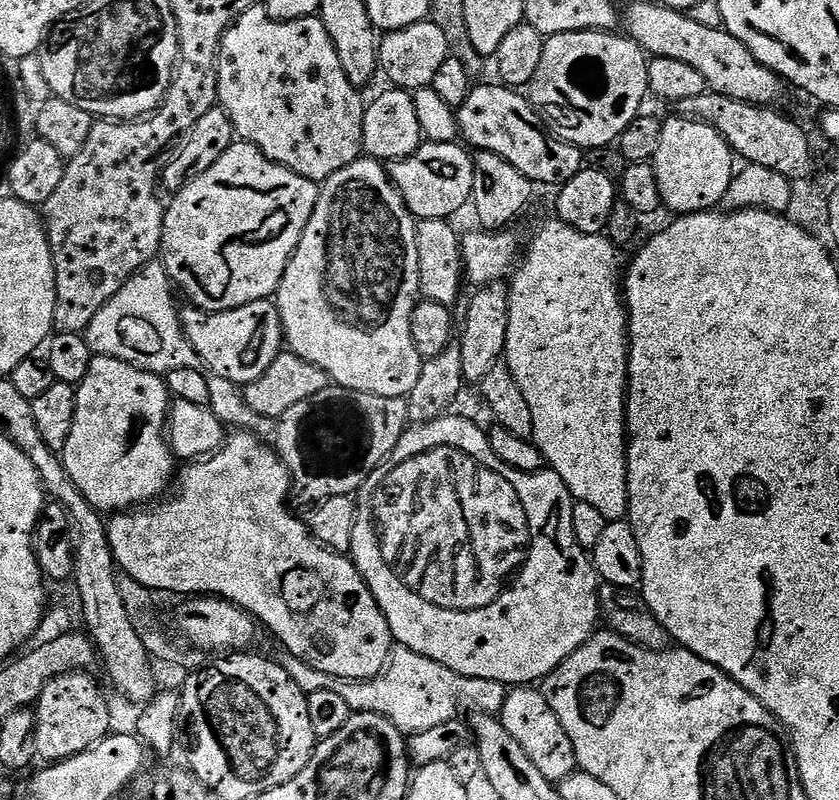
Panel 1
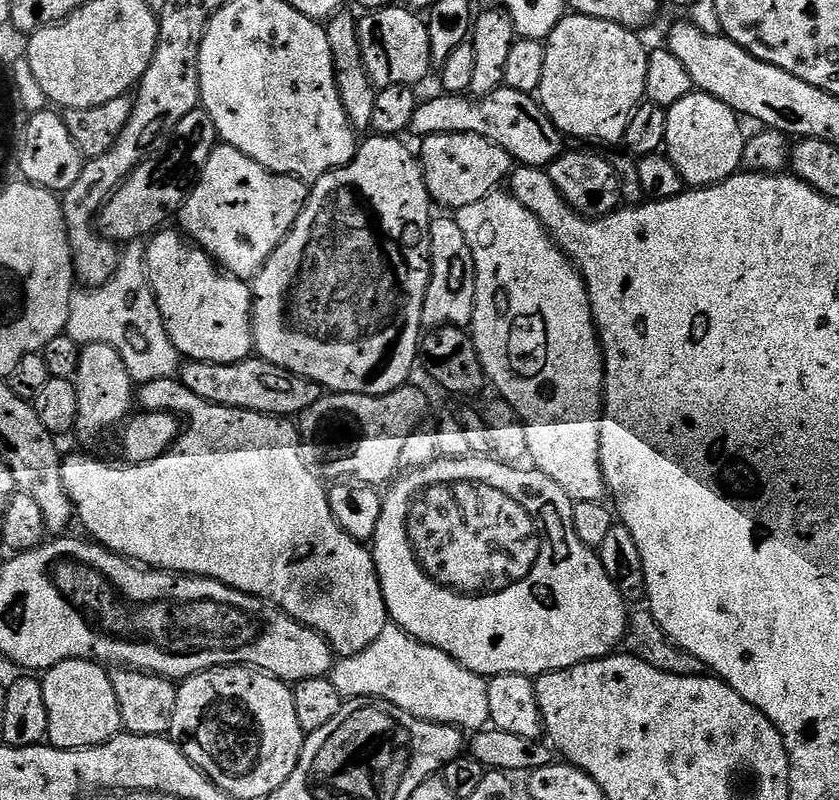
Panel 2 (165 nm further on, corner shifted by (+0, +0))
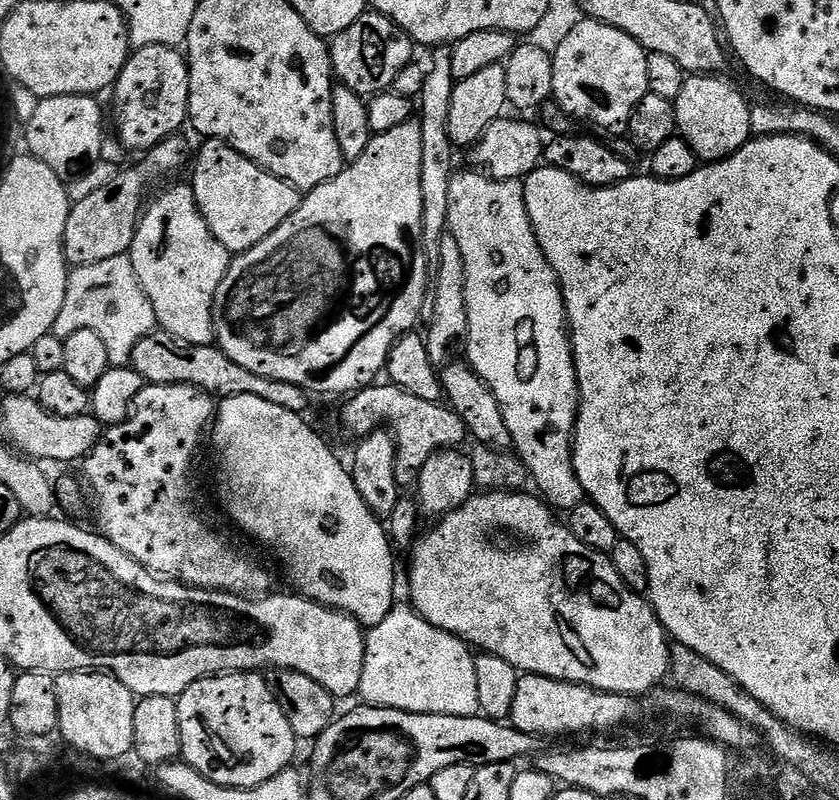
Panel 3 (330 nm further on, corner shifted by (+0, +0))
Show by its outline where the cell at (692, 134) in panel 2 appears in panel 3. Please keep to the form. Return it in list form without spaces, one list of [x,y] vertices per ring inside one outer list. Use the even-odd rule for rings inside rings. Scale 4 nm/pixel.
[[[692,74],[682,86],[676,105],[676,131],[701,162],[725,160],[753,139],[750,104],[728,80],[716,74]]]

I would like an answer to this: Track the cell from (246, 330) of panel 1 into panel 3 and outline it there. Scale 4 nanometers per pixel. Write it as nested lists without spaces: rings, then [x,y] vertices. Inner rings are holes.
[[[180,182],[169,183],[160,190],[165,192],[157,191],[147,201],[140,224],[136,227],[130,255],[134,262],[134,274],[138,274],[138,282],[142,290],[146,290],[146,298],[150,298],[150,306],[154,306],[159,331],[167,332],[175,340],[187,344],[206,346],[216,338],[212,311],[216,305],[218,286],[222,286],[222,278],[226,278],[226,270],[232,265],[234,256],[226,250],[226,246],[222,246],[222,242],[218,242],[218,238],[214,238],[210,226],[206,226],[206,218],[202,218],[198,210],[191,183],[176,183]]]

